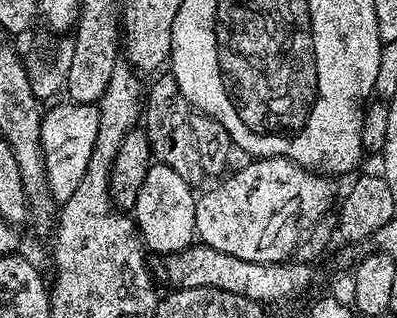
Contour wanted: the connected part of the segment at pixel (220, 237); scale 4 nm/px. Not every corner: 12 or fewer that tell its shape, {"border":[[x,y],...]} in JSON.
{"border":[[258,158],[196,200],[196,238],[283,262],[338,198],[331,177]]}

